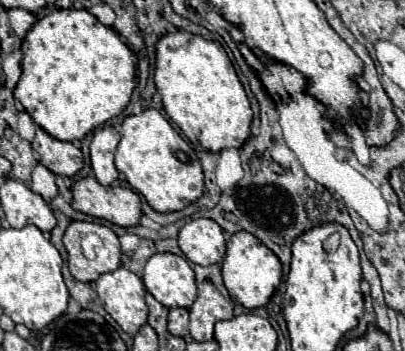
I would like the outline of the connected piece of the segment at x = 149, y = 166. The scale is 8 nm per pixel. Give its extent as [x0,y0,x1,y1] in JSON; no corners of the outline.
[115,109,203,213]

